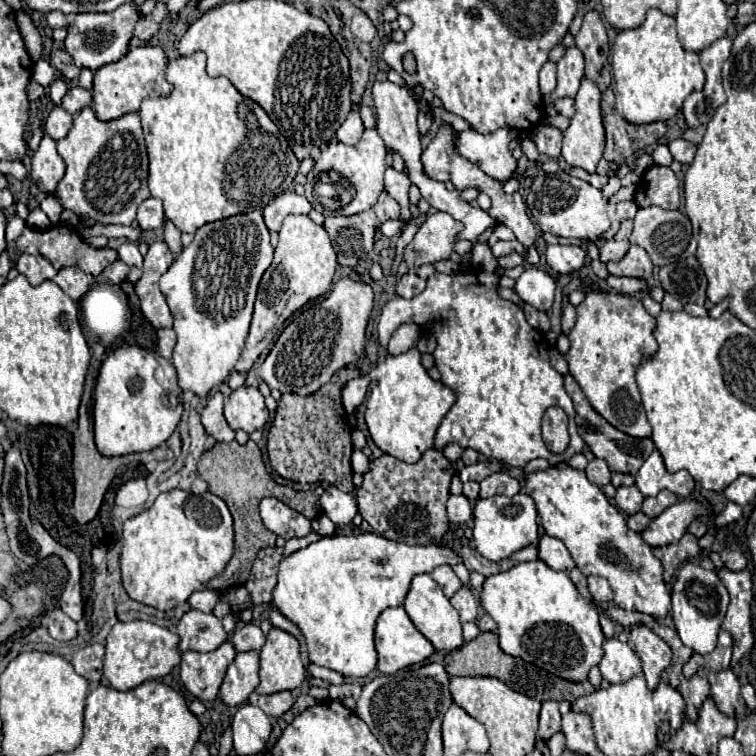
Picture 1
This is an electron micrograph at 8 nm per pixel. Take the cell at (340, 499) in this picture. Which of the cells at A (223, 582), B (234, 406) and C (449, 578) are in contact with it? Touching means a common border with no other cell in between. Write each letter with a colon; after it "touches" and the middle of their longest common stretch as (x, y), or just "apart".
A: touches (320, 504)
B: apart
C: apart

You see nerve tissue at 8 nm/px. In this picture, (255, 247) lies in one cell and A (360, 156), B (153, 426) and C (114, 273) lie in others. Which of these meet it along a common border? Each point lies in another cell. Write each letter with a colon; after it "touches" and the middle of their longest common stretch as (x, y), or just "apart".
A: apart
B: touches (176, 375)
C: apart

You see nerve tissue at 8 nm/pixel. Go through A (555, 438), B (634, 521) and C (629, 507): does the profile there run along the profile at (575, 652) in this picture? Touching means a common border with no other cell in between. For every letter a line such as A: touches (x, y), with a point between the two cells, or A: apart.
A: apart
B: apart
C: apart

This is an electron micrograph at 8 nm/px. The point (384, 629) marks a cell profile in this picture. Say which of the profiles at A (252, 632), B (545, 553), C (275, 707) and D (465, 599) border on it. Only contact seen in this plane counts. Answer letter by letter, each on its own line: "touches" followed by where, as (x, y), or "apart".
A: apart
B: apart
C: apart
D: apart

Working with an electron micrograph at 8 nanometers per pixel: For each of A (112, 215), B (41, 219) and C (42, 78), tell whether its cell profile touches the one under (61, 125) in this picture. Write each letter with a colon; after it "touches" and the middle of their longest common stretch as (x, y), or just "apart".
A: touches (69, 130)
B: apart
C: apart

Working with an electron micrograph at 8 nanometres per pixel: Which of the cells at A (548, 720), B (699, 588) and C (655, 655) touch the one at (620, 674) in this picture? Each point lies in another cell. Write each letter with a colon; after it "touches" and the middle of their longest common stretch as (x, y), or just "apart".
A: apart
B: apart
C: touches (637, 655)

